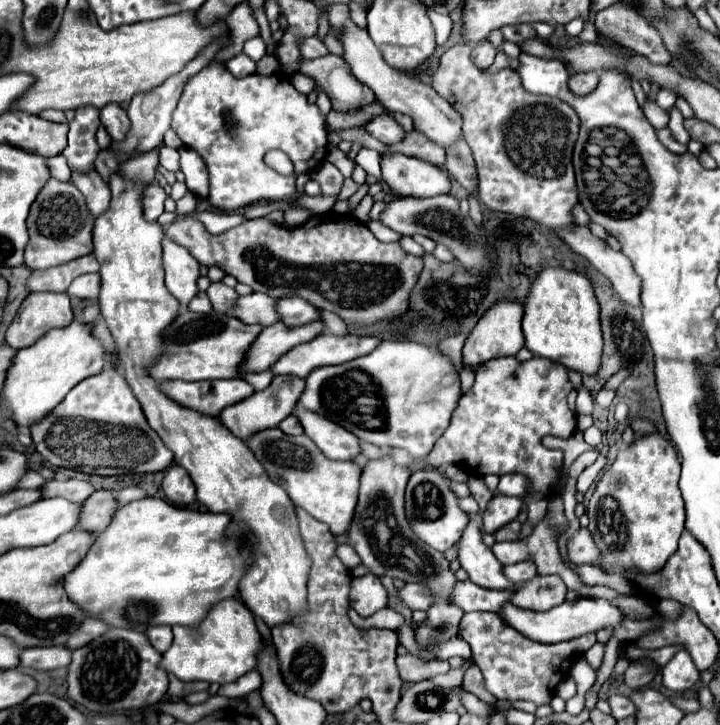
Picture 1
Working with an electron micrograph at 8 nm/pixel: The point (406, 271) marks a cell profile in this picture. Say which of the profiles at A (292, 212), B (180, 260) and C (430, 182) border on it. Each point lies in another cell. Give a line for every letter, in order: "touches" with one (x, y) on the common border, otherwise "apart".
A: touches (305, 221)
B: touches (184, 247)
C: apart

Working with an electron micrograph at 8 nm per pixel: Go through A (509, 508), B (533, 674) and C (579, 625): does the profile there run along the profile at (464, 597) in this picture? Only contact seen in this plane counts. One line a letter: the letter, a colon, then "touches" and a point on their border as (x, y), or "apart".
A: apart
B: touches (481, 610)
C: touches (503, 605)

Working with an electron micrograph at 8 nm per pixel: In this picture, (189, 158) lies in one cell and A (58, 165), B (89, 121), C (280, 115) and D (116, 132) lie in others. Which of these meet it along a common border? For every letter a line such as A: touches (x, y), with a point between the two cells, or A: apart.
A: apart
B: apart
C: touches (204, 165)
D: apart

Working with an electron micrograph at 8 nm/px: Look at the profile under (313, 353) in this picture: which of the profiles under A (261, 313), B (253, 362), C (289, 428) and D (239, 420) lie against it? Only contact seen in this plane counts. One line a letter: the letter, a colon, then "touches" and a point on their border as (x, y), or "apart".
A: apart
B: touches (294, 347)
C: apart
D: touches (299, 377)

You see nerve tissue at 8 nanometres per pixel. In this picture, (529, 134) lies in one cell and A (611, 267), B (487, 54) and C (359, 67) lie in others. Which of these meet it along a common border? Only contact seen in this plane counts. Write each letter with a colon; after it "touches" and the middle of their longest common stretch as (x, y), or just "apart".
A: touches (563, 228)
B: touches (474, 63)
C: touches (450, 105)

